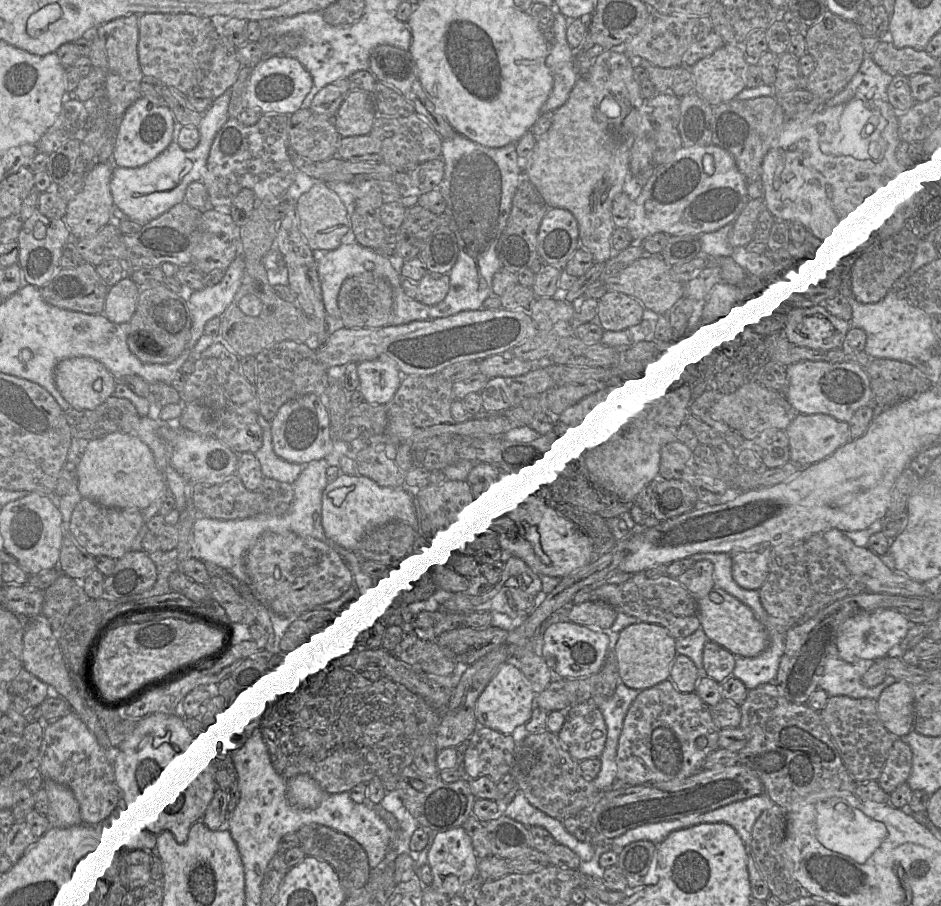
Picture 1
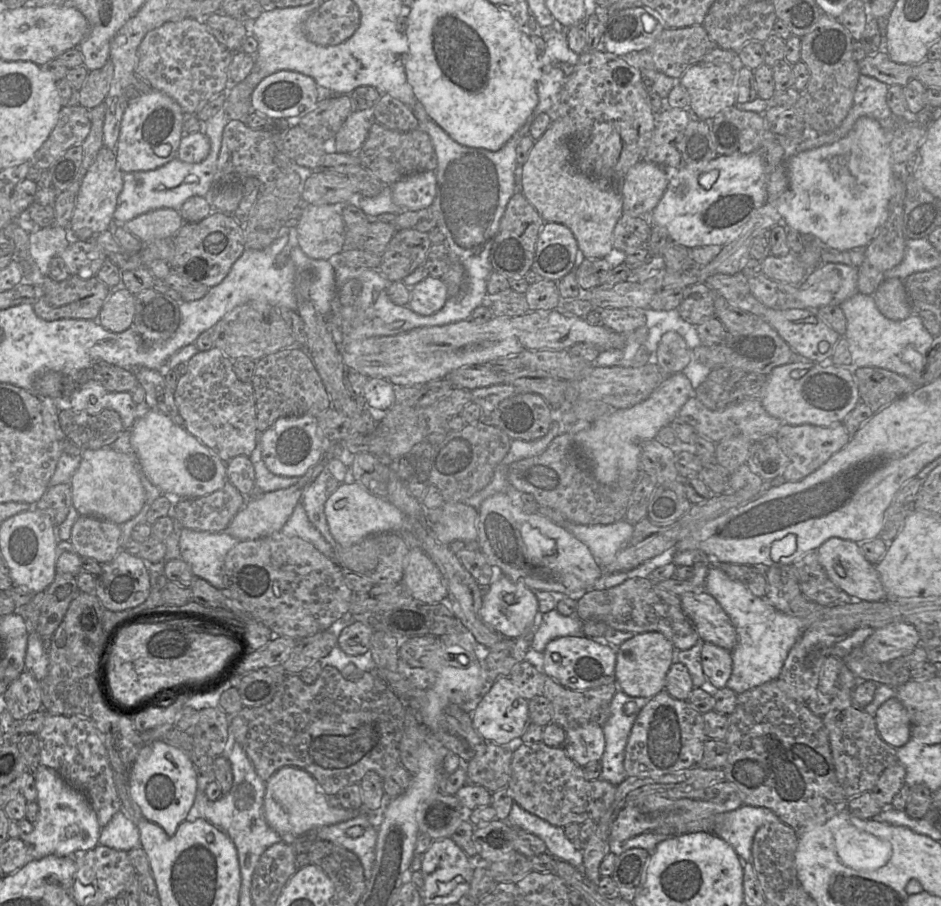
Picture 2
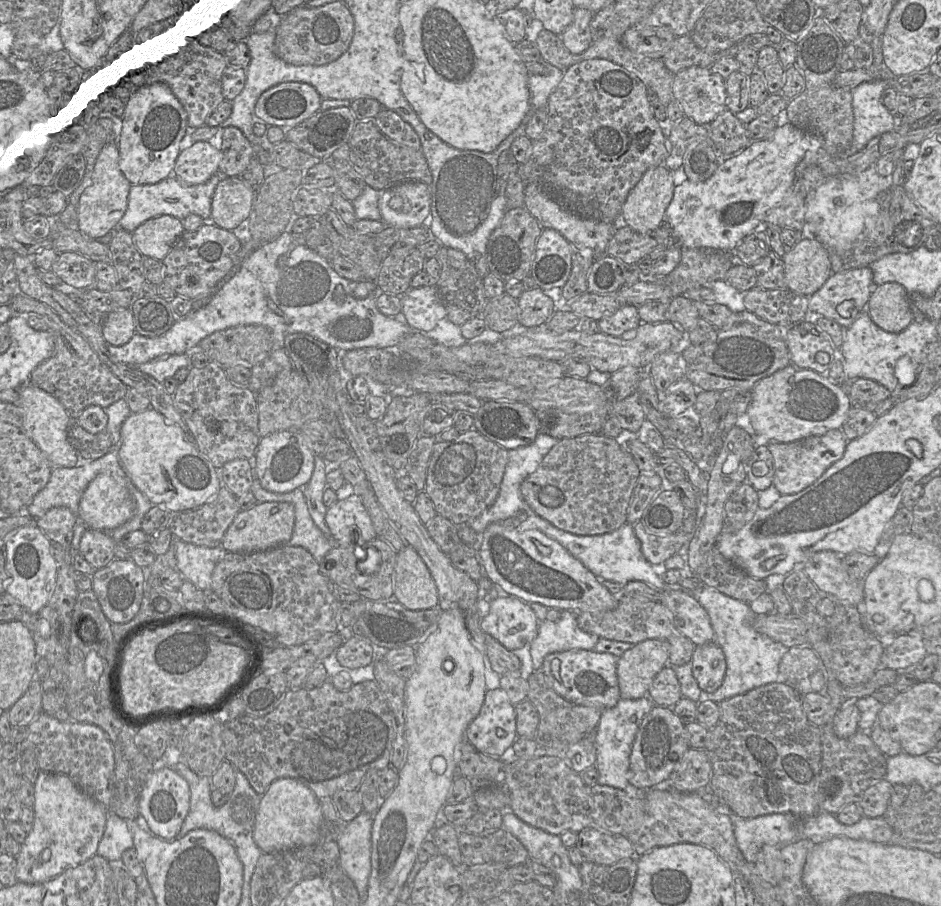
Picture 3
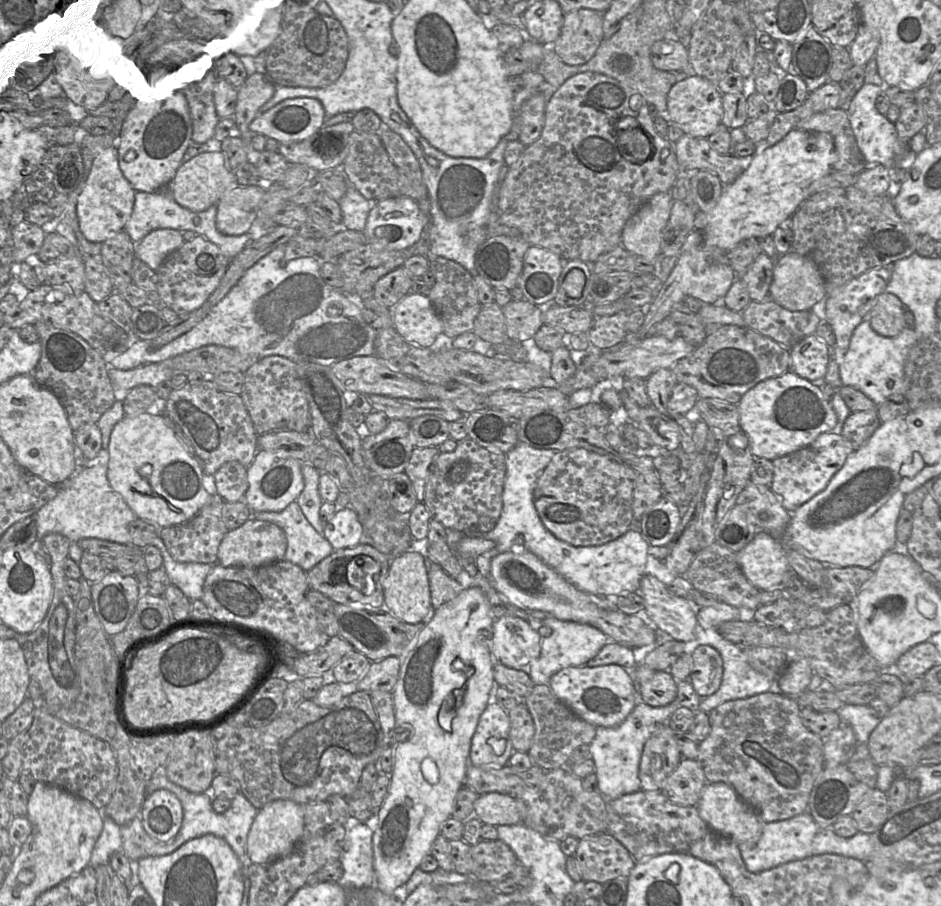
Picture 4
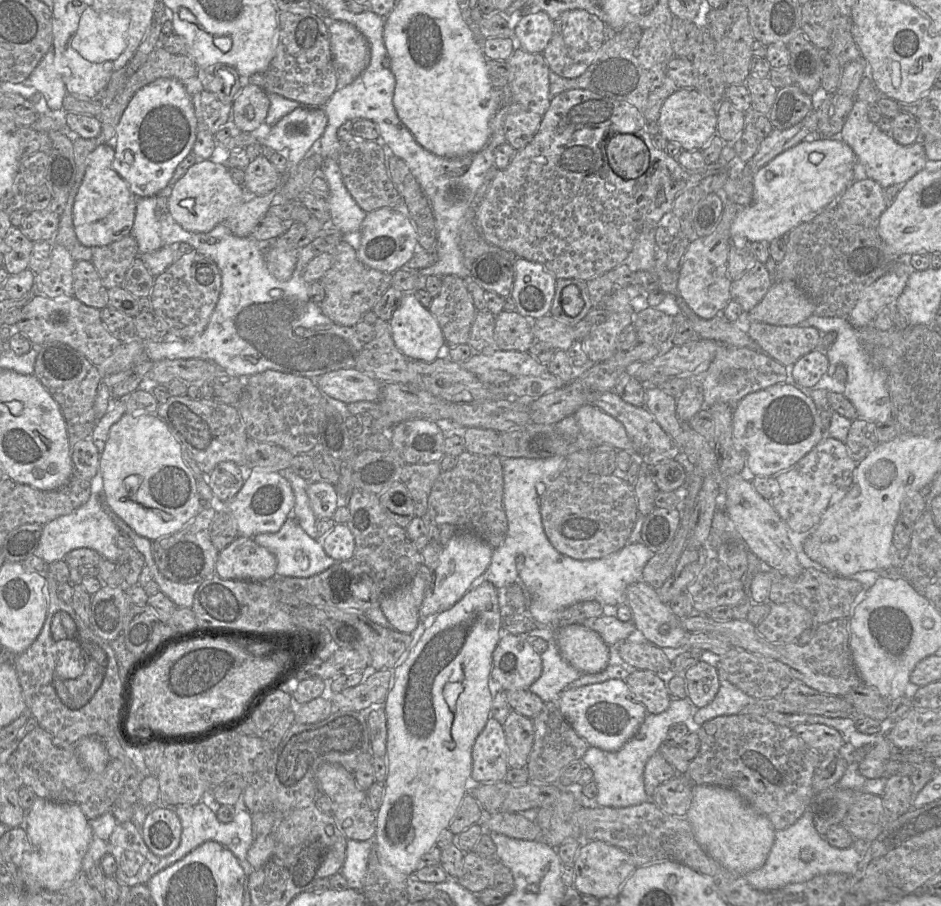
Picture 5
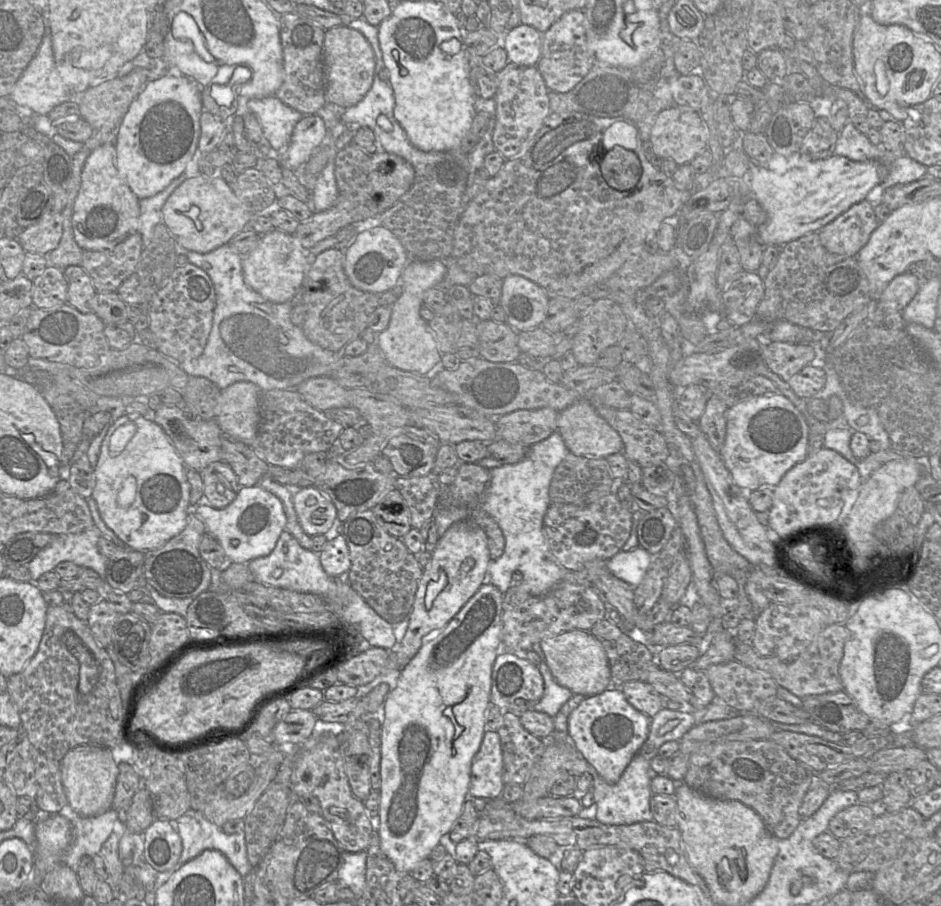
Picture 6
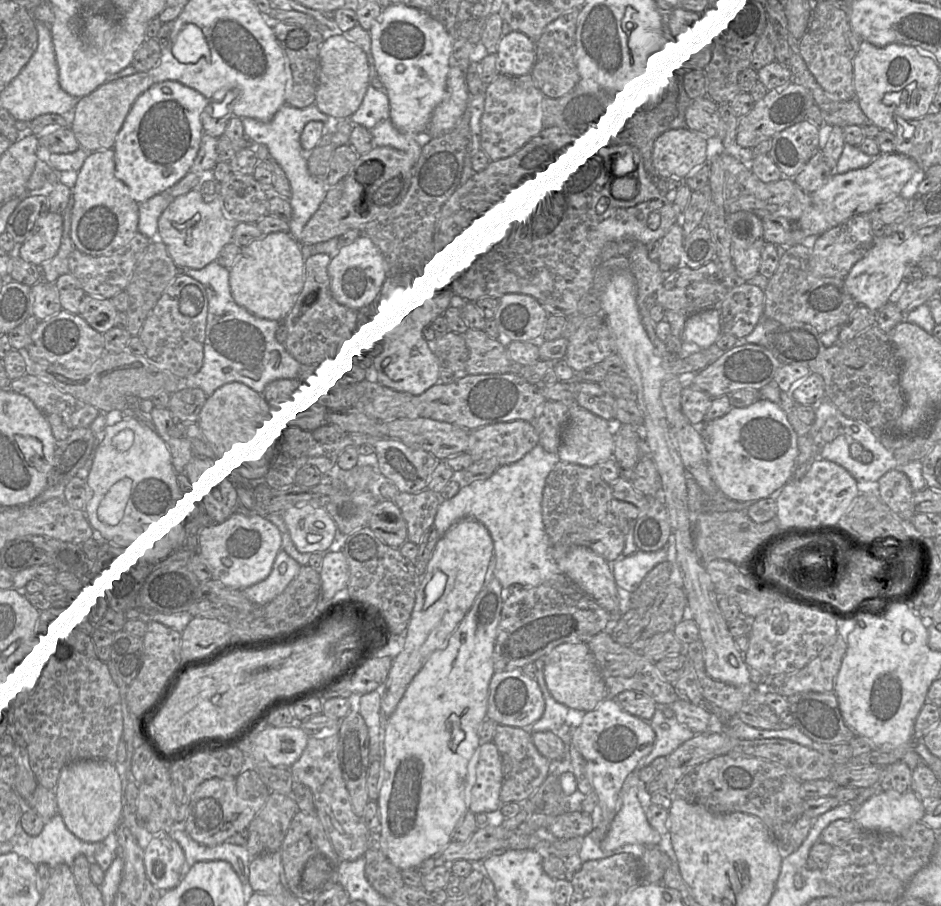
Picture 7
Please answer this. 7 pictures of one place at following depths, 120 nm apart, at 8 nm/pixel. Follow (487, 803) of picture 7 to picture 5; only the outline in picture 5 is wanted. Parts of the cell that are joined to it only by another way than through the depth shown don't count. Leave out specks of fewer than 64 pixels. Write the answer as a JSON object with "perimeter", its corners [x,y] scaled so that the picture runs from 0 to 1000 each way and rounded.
{"perimeter":[[[520,791],[503,822],[501,863],[511,865],[535,862],[541,849],[539,838],[540,825],[535,801]]]}

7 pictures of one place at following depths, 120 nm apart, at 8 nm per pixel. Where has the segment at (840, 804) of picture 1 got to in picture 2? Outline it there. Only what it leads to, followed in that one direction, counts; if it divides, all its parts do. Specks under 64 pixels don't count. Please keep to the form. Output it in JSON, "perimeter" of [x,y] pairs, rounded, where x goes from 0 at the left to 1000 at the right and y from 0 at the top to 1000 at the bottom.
{"perimeter":[[[901,891],[884,901],[881,907],[892,900],[898,901],[899,909],[885,922],[891,948],[914,961],[929,961],[939,956],[947,946],[947,932],[909,913],[903,907]]]}

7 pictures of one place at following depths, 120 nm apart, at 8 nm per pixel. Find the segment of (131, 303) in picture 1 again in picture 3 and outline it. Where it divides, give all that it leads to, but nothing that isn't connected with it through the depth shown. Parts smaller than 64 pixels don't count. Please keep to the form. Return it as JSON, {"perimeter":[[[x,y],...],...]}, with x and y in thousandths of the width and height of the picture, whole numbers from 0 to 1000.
{"perimeter":[[[126,340],[113,347],[107,352],[107,363],[114,380],[130,382],[143,368],[141,345],[138,340]]]}

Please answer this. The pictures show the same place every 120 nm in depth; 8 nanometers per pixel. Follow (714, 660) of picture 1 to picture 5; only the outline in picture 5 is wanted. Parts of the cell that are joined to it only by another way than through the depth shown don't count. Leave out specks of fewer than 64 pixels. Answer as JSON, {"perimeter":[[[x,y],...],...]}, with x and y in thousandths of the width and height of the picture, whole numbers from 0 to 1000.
{"perimeter":[[[744,728],[725,744],[729,752],[728,772],[742,783],[757,775],[765,757],[765,747],[760,735]]]}

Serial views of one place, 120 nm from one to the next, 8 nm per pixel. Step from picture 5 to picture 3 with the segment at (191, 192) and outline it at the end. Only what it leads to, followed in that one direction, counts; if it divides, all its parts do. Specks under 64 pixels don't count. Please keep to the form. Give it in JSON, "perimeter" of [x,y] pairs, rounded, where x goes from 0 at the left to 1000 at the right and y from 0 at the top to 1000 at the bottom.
{"perimeter":[[[208,156],[191,167],[183,194],[199,204],[218,202],[233,191],[236,170],[222,156]]]}

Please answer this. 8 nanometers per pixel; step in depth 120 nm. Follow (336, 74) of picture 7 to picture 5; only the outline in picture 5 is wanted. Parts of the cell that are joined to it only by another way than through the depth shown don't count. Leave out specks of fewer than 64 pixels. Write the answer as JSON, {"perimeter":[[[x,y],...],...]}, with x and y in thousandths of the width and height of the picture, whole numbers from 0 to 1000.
{"perimeter":[[[350,22],[349,33],[358,82],[358,98],[363,98],[389,76],[393,67],[393,53],[386,38],[372,25]]]}

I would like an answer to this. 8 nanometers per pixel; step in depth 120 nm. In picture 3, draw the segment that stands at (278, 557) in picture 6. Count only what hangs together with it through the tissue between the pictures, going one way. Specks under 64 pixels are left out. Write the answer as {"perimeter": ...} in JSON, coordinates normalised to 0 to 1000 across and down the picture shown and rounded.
{"perimeter":[[[272,526],[267,543],[274,555],[307,554],[312,558],[312,582],[306,600],[324,605],[337,620],[340,620],[354,604],[354,598],[333,576],[323,551],[322,538],[301,544],[288,543],[281,540]]]}

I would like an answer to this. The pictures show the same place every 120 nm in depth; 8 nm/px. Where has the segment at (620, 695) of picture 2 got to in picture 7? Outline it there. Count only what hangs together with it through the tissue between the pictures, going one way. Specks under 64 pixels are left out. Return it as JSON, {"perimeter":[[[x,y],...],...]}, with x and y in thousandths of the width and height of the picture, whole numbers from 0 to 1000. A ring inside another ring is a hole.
{"perimeter":[[[698,780],[691,800],[696,808],[696,820],[693,829],[682,838],[680,847],[692,844],[698,836],[710,836],[727,819],[739,810],[718,791],[708,792],[705,785]],[[671,868],[645,921],[638,929],[642,946],[665,939],[681,950],[685,936],[699,935],[702,928],[702,922],[689,907],[687,894],[678,881],[677,868]]]}

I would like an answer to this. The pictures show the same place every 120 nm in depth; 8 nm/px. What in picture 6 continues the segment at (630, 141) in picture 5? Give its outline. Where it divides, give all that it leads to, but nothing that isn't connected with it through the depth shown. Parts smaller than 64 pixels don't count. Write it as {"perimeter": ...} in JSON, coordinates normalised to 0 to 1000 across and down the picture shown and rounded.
{"perimeter":[[[660,161],[641,169],[638,188],[645,203],[658,212],[674,208],[682,193],[677,170]]]}

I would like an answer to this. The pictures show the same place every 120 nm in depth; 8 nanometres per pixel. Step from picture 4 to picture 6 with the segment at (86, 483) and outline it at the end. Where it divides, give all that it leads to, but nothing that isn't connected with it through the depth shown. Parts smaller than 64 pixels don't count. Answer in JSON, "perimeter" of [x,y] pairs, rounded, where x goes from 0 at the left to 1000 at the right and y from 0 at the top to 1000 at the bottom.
{"perimeter":[[[101,579],[85,588],[57,591],[53,600],[29,624],[33,640],[39,641],[44,635],[68,619],[98,628],[111,639],[114,618],[104,606],[107,593]]]}

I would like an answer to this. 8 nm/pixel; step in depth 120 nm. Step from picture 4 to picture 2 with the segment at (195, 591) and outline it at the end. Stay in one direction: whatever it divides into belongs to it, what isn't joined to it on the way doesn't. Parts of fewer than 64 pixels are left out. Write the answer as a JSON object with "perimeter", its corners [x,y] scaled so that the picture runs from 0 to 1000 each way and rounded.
{"perimeter":[[[194,583],[190,596],[192,617],[203,626],[207,638],[217,639],[227,649],[237,651],[239,649],[237,638],[238,617],[253,598],[240,586],[222,588]]]}

